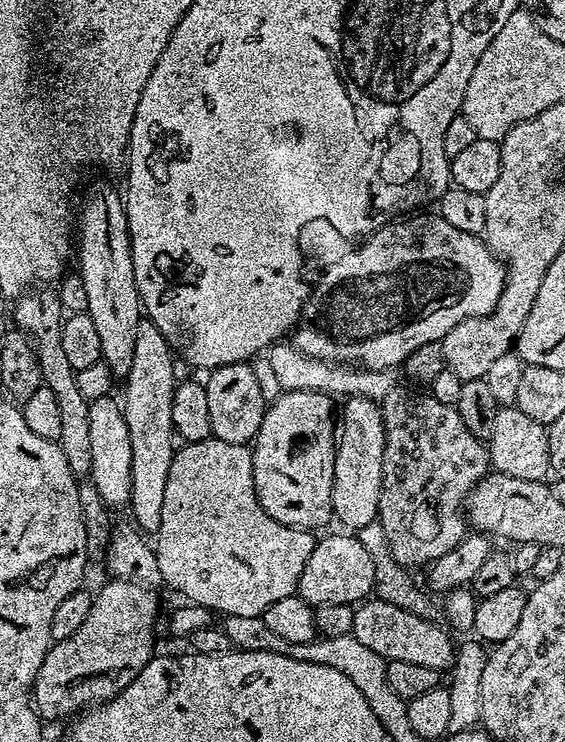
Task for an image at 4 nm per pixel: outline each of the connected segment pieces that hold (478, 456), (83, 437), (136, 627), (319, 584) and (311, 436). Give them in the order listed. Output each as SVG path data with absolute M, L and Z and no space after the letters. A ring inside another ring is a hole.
M396 386L380 402L382 435L384 437L383 456L380 457L380 510L378 519L382 524L383 530L386 530L386 541L389 542L391 559L399 564L404 570L413 570L419 564L423 566L431 565L432 561L437 560L442 554L450 554L456 546L464 540L466 535L466 517L464 515L464 499L468 497L469 492L475 488L477 482L487 476L490 471L489 449L487 445L476 438L468 430L465 423L462 422L461 415L458 414L455 405L438 402L431 393L420 390L408 390Z
M44 286L39 290L29 291L19 297L20 309L14 312L14 324L17 329L23 331L24 335L34 341L34 347L40 357L40 369L44 375L43 383L54 394L58 402L58 414L62 417L62 434L58 441L62 454L66 454L66 462L70 470L78 478L88 478L92 475L92 454L90 452L90 402L83 396L76 381L77 369L70 366L70 361L66 359L66 354L62 350L62 330L64 329L64 304L56 297L56 292L52 286Z
M112 578L109 581L109 584L101 586L100 593L97 591L93 595L90 615L86 622L82 622L82 627L70 638L55 641L49 647L46 658L38 670L34 685L34 703L37 712L45 721L56 720L59 716L71 717L89 706L114 699L120 693L120 683L125 679L124 672L131 673L133 670L145 668L154 658L157 651L156 619L160 616L160 604L152 593L155 591L149 585L136 580ZM91 676L104 676L108 684L80 684L80 680L88 680Z
M344 534L348 536L324 536L321 535L316 541L314 550L310 558L306 558L306 566L302 570L298 595L310 605L325 604L334 602L335 604L359 605L373 595L376 586L374 558L369 551L362 546L356 534Z
M310 389L281 391L276 401L265 409L262 426L252 443L252 465L254 466L254 486L258 502L270 518L282 522L291 528L317 530L333 523L332 515L332 479L336 461L338 427L332 417L333 397Z

